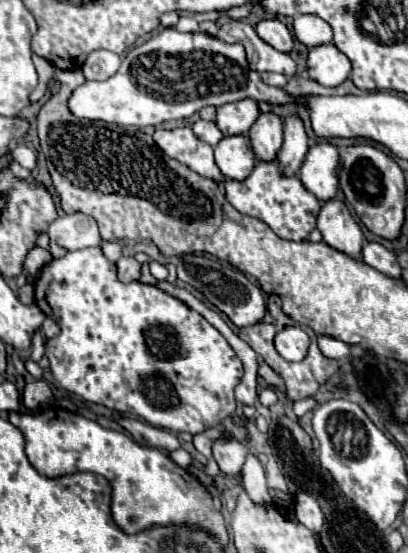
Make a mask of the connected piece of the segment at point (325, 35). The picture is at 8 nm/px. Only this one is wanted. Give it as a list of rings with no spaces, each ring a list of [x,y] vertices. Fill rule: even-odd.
[[[298,16],[294,18],[292,28],[294,28],[294,36],[306,48],[314,48],[314,46],[332,42],[332,28],[328,26],[328,22],[324,22],[318,16]]]

